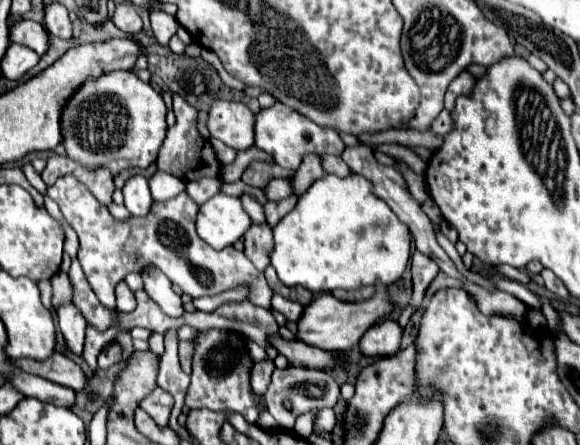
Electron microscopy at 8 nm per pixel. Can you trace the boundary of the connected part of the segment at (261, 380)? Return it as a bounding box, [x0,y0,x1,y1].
[252,359,274,395]

